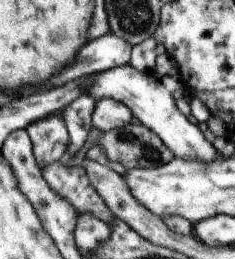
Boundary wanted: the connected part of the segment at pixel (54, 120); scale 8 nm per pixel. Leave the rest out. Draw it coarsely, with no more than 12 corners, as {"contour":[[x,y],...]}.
{"contour":[[61,113],[27,128],[41,168],[61,160],[69,130]]}

